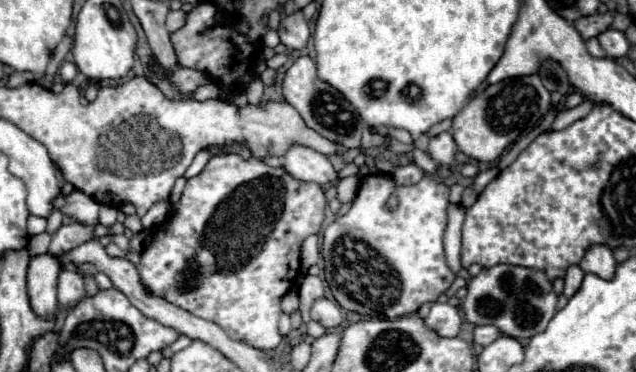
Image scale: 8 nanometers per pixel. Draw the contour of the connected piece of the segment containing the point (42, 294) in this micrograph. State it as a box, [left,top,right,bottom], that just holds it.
[27,253,59,319]

